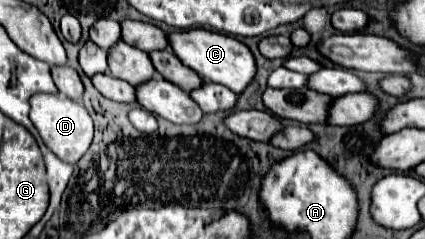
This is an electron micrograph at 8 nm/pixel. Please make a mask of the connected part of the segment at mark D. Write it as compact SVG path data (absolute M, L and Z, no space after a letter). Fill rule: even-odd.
M35 94L31 98L31 122L37 126L43 142L63 162L77 164L93 142L93 120L81 102L63 98L61 94Z

